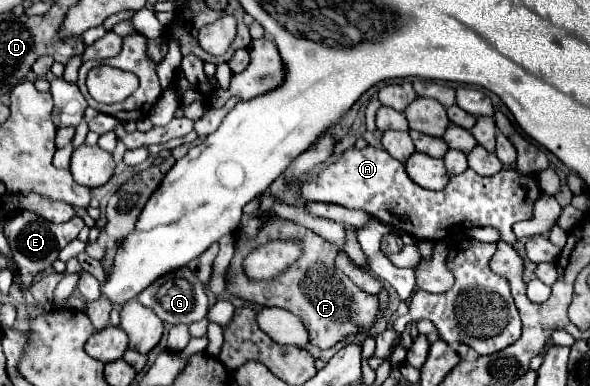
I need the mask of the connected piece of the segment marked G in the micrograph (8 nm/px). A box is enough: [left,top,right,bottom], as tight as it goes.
[137,266,209,324]

